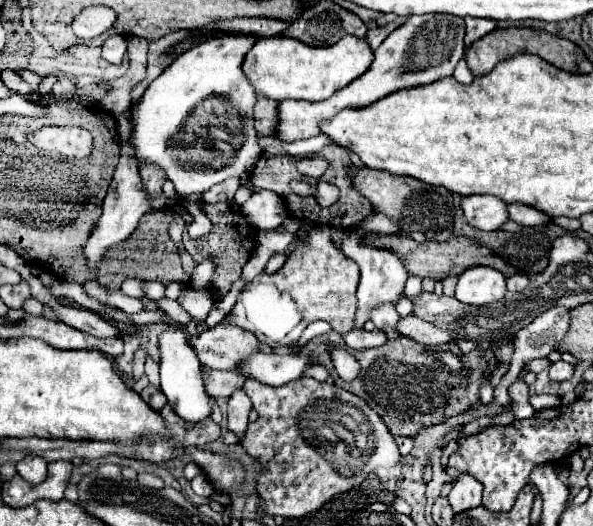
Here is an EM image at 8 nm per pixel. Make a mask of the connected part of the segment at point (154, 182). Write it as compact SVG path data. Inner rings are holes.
M140 166L140 176L142 176L142 182L144 182L144 188L152 194L152 196L158 196L162 194L162 184L166 180L166 174L162 174L162 170L158 170L158 166Z

